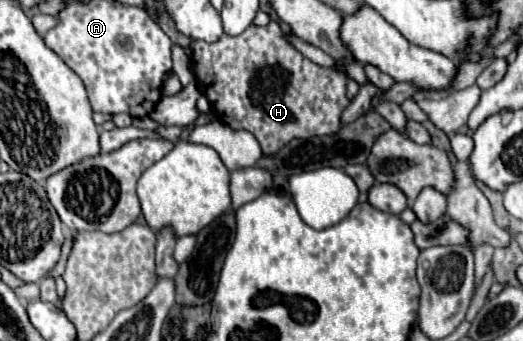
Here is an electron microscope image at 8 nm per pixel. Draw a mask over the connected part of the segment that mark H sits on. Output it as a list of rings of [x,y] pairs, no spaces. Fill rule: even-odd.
[[[270,21],[266,27],[251,24],[248,27],[248,37],[246,33],[238,37],[224,35],[216,43],[194,41],[190,47],[192,71],[196,75],[198,89],[202,95],[208,97],[216,117],[232,129],[250,131],[258,139],[266,155],[278,153],[278,149],[288,145],[292,139],[322,137],[324,133],[328,135],[340,129],[340,113],[350,103],[344,93],[346,75],[338,73],[336,69],[320,67],[312,63],[308,57],[304,57],[282,37],[282,29],[276,21]]]

